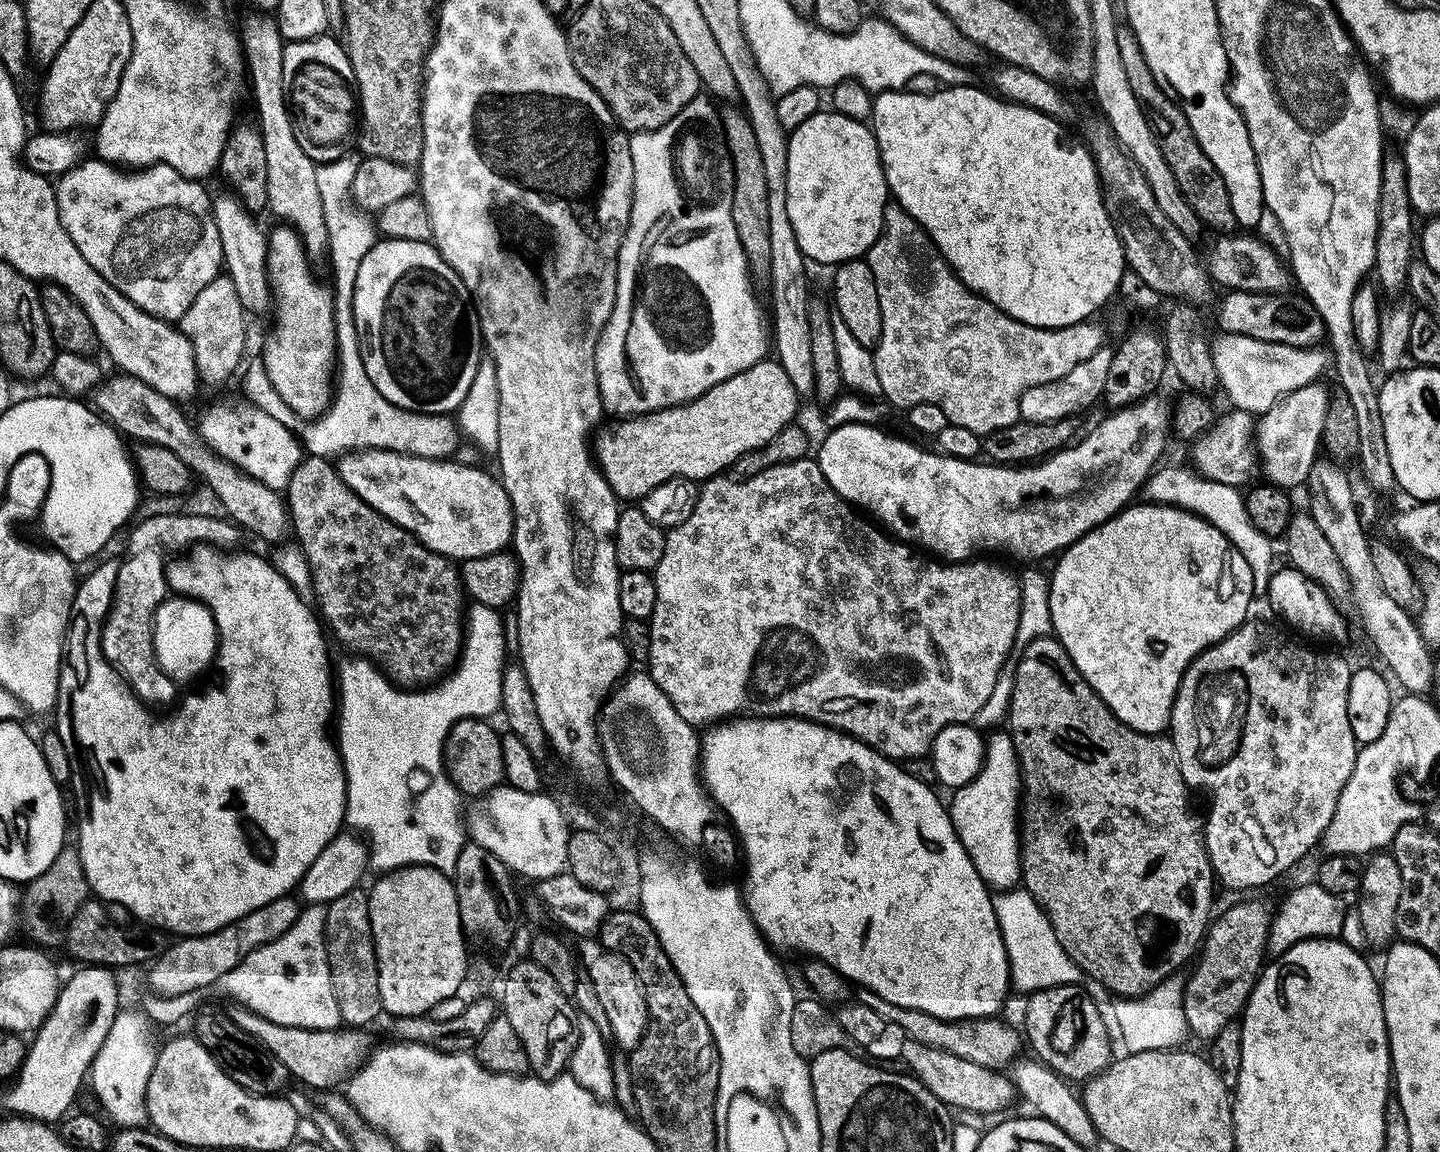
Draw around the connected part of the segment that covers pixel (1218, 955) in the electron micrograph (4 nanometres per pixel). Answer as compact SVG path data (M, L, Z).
M1256 894L1253 900L1240 900L1230 905L1220 917L1217 915L1209 923L1195 961L1196 969L1192 977L1187 977L1184 985L1184 1013L1188 1030L1193 1037L1196 1035L1204 1042L1211 1042L1222 1026L1233 1023L1243 1013L1266 963L1274 904L1272 906L1266 897L1260 895L1264 894Z

